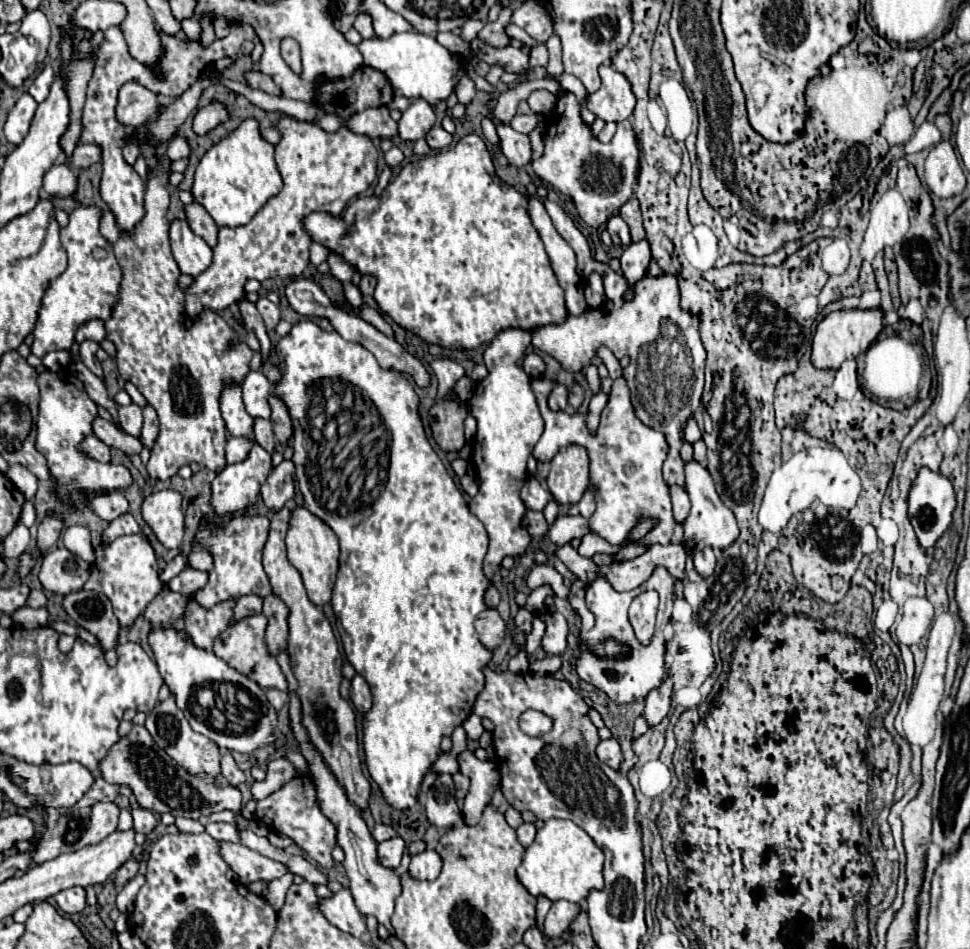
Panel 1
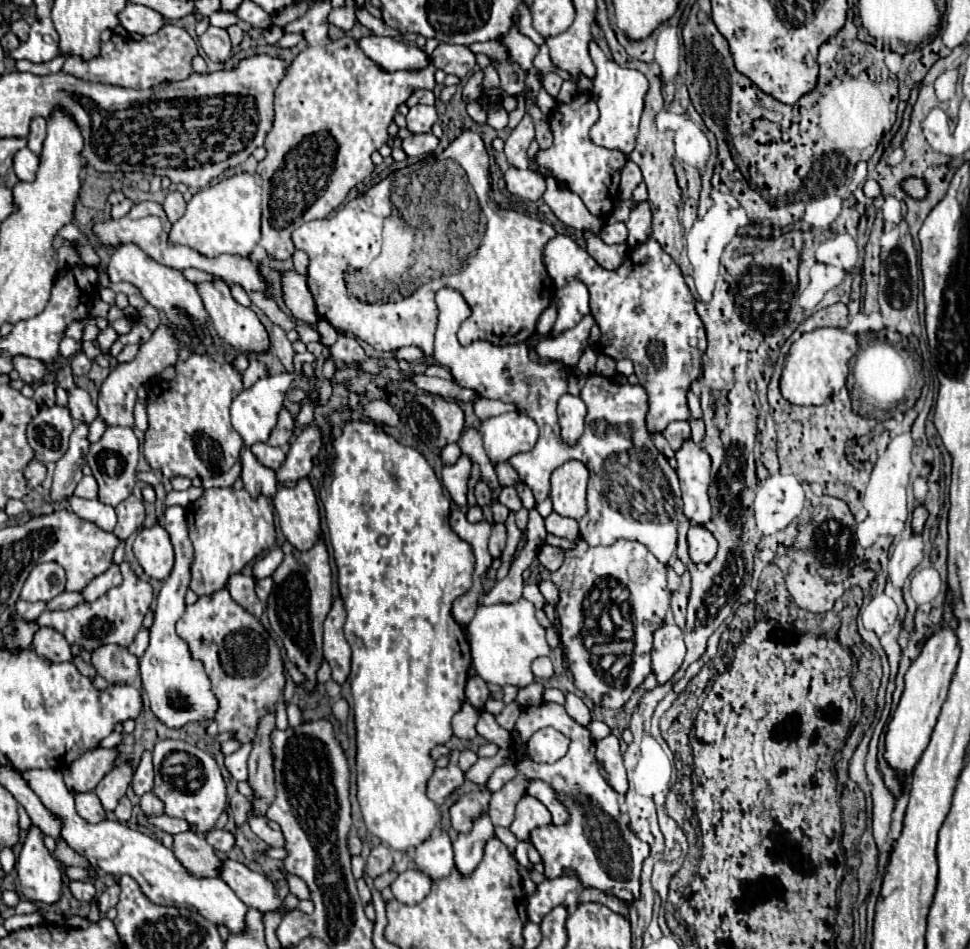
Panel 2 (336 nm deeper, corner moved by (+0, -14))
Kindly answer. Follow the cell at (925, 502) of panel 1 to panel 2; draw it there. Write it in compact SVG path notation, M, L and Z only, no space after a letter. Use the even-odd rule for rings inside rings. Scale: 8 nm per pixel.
M918 506L912 514L912 530L916 534L920 534L924 530L924 524L926 524L926 518L928 518L928 510L924 506Z

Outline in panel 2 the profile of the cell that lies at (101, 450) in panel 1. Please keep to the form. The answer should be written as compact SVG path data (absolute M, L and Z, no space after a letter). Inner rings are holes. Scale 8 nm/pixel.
M32 460L32 462L26 466L24 474L26 474L28 484L30 484L32 488L36 488L36 486L40 486L40 484L44 482L44 478L46 478L46 466L44 466L42 462L38 462L38 460Z

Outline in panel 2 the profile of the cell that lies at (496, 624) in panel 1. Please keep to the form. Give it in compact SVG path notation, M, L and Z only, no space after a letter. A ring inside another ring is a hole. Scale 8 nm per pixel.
M520 598L514 604L480 606L476 610L474 620L468 624L468 634L472 648L472 666L484 682L498 686L510 684L516 688L524 688L534 682L534 674L530 670L532 662L540 656L550 654L544 628L538 624L534 612L534 604L526 598Z

